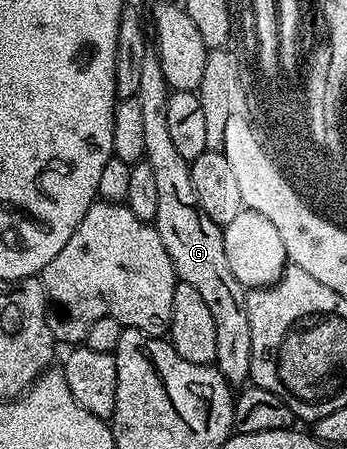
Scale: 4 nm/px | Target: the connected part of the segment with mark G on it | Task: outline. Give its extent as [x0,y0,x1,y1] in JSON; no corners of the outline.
[136,52,252,388]

